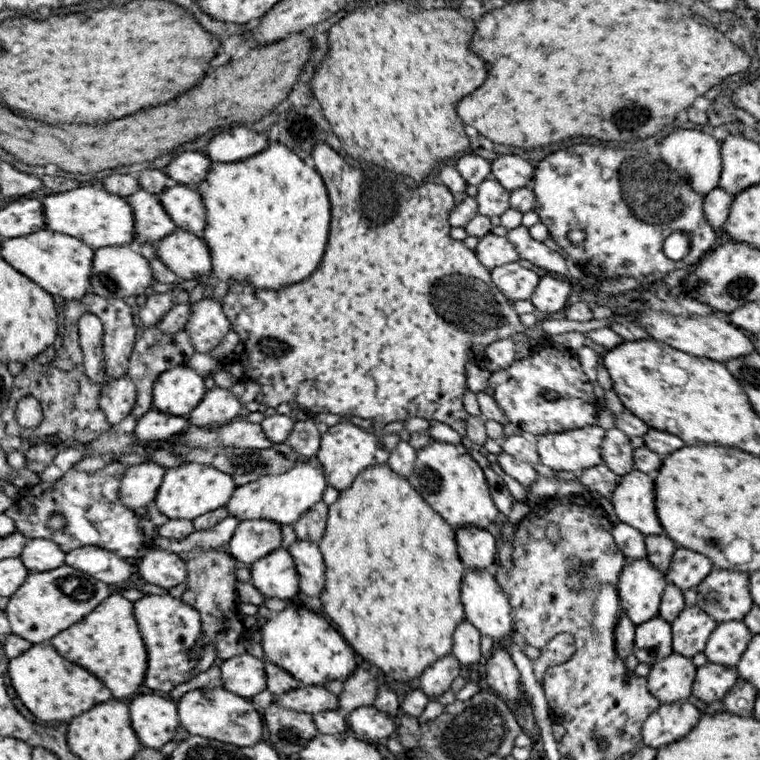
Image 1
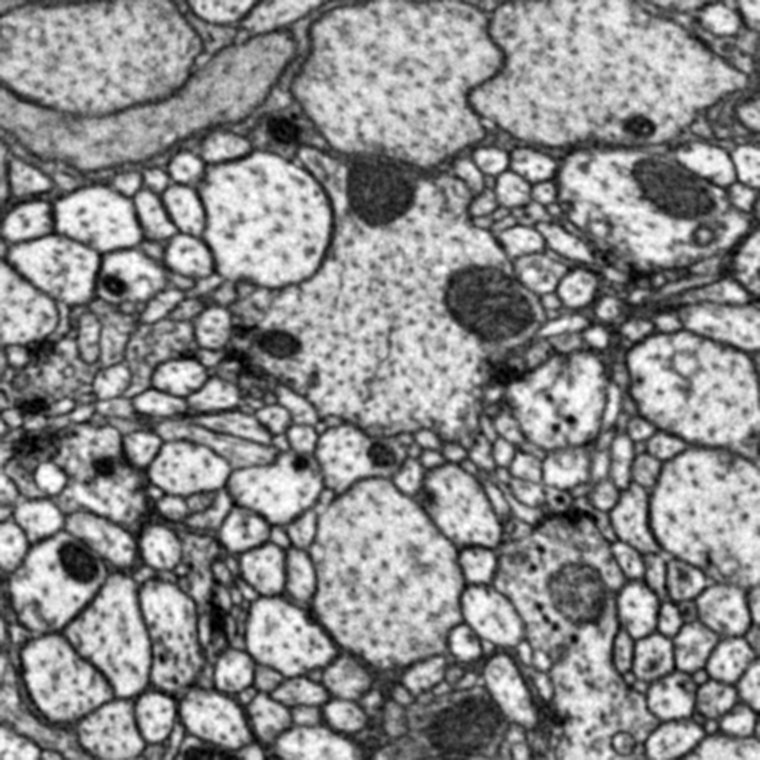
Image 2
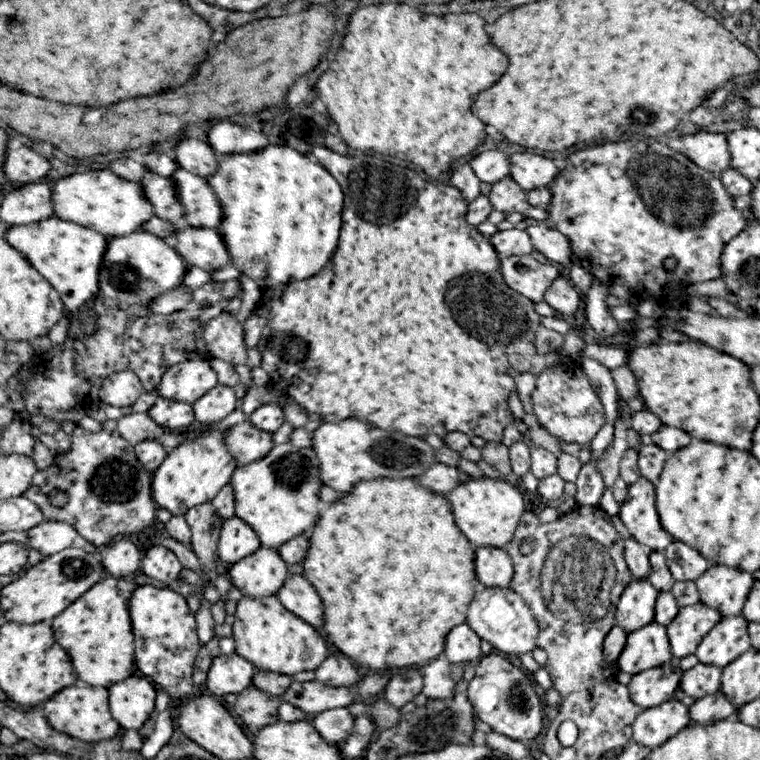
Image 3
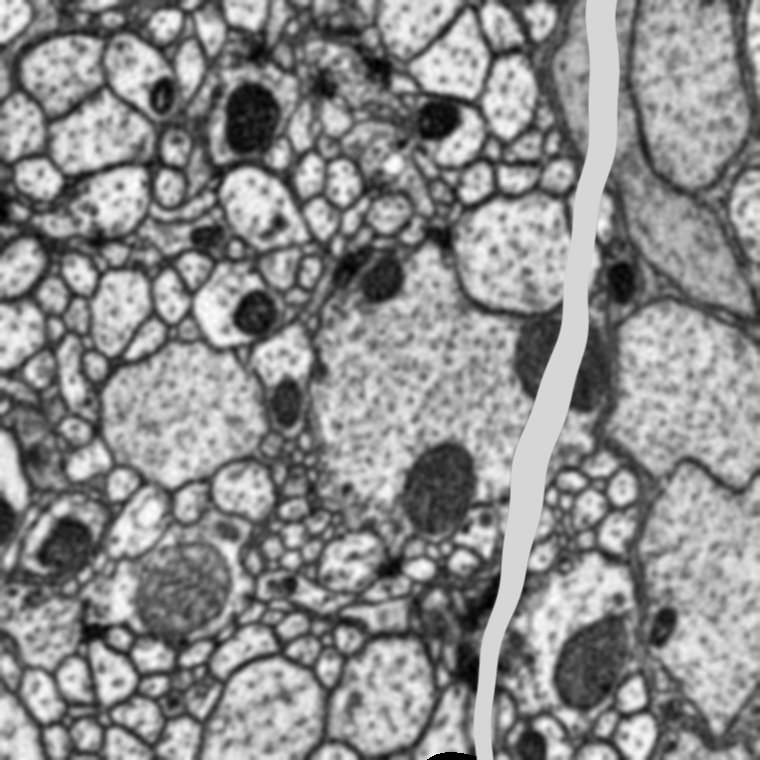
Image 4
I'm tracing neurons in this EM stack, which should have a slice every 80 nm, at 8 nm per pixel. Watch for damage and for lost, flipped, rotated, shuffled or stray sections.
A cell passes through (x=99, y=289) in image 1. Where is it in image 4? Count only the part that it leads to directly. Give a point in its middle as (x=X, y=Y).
(x=454, y=135)

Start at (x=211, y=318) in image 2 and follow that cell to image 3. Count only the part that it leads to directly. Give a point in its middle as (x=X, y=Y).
(x=225, y=333)

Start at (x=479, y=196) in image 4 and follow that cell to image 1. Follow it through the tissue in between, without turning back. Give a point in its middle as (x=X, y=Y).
(x=189, y=258)

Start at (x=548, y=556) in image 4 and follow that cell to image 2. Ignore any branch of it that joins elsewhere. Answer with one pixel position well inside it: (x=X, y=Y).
(x=567, y=247)

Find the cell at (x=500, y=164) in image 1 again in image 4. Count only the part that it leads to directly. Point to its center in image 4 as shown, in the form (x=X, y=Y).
(x=615, y=532)

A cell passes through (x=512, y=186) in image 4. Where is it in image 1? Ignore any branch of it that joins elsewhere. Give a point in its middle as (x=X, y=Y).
(x=188, y=207)

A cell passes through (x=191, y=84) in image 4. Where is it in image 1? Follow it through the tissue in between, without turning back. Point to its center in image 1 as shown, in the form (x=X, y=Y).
(x=42, y=556)

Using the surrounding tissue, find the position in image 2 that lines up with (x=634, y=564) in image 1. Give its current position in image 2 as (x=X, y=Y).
(x=630, y=579)

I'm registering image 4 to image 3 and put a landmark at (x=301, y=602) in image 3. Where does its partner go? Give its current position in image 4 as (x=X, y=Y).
(x=149, y=335)

